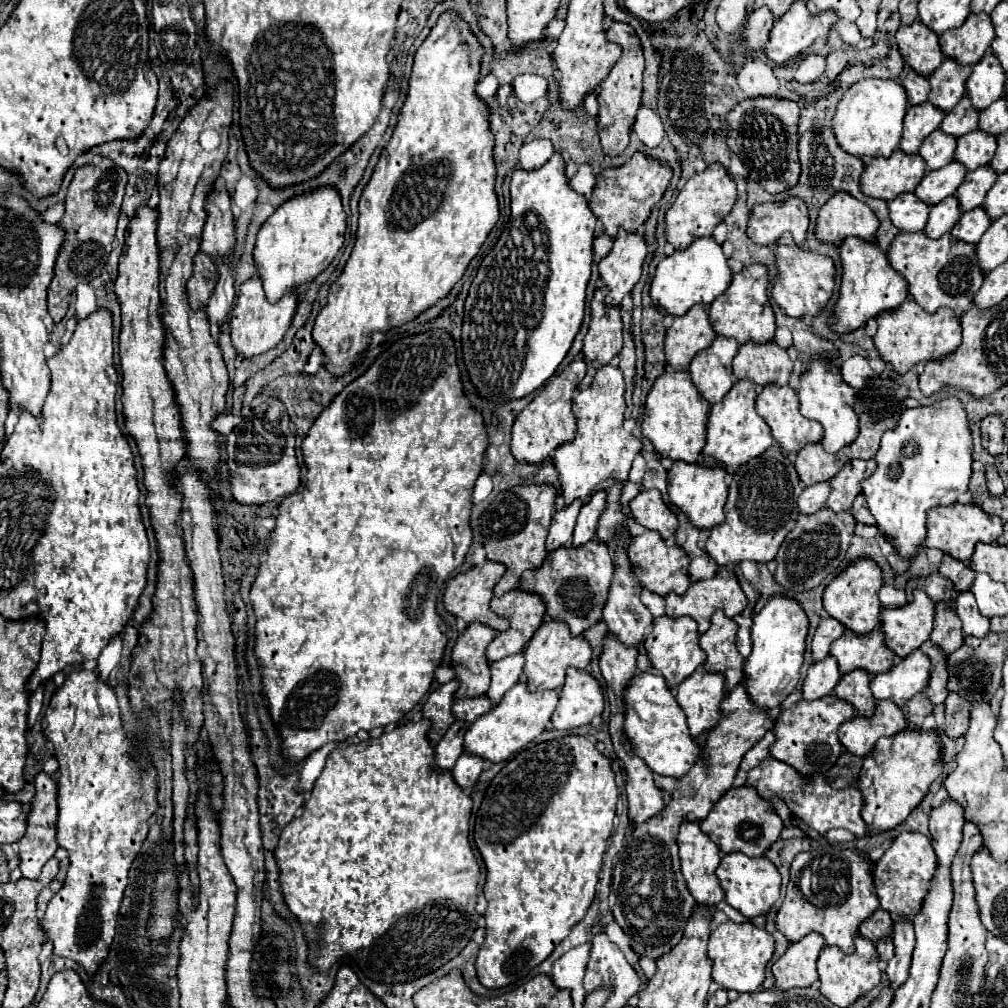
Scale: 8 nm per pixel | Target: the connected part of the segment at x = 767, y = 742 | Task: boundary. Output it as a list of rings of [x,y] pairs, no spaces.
[[[773,731],[765,733],[765,737],[745,753],[745,757],[743,757],[739,769],[741,769],[741,771],[749,771],[749,769],[757,767],[765,757],[769,757],[769,747],[773,745],[773,741],[775,741]]]

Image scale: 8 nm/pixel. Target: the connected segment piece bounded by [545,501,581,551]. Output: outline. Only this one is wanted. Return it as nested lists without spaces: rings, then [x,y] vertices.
[[[575,501],[573,505],[569,505],[569,509],[565,507],[565,509],[561,509],[553,515],[551,529],[549,529],[549,535],[547,535],[547,541],[545,541],[547,551],[559,549],[559,547],[571,543],[571,535],[573,535],[573,527],[575,527],[579,509],[581,509],[581,505]]]

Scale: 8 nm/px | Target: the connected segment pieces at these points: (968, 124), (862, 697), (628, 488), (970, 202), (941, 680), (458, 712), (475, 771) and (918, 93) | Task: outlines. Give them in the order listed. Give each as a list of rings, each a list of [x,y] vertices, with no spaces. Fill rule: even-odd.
[[[963,97],[955,107],[953,111],[949,111],[945,117],[943,117],[943,123],[941,123],[941,131],[951,135],[951,137],[961,137],[961,135],[967,135],[971,131],[977,129],[977,117],[979,113],[971,107],[969,99]]]
[[[855,669],[843,675],[837,683],[837,697],[851,703],[861,717],[871,717],[875,711],[875,699],[871,695],[869,681],[871,677],[865,671]]]
[[[625,481],[623,483],[623,493],[621,493],[621,507],[623,507],[623,513],[625,513],[625,517],[631,521],[631,517],[629,517],[629,511],[627,511],[627,505],[629,505],[629,501],[635,497],[639,493],[639,485],[635,485],[635,483],[631,483],[631,481]]]
[[[989,165],[975,169],[973,173],[967,173],[967,177],[963,179],[963,183],[959,185],[955,197],[959,201],[959,211],[967,213],[975,207],[979,207],[987,195],[987,191],[993,187],[997,179],[997,173],[993,173],[993,169],[989,169]]]
[[[929,641],[923,643],[919,647],[931,661],[931,679],[929,685],[925,689],[929,701],[933,701],[933,705],[941,705],[947,699],[947,667],[945,667],[945,657],[941,653],[941,649],[937,649],[937,645],[929,647]]]
[[[485,695],[475,697],[475,699],[459,699],[453,703],[453,715],[459,721],[473,723],[477,717],[485,715],[491,709],[491,703]]]
[[[463,753],[457,759],[455,767],[451,769],[451,775],[453,775],[453,779],[457,779],[457,785],[461,785],[463,791],[469,791],[475,785],[481,771],[483,771],[483,759],[473,757],[471,753]]]
[[[909,71],[905,79],[901,79],[901,85],[909,97],[909,105],[921,105],[927,101],[929,95],[929,81],[927,77],[921,77],[915,71]]]

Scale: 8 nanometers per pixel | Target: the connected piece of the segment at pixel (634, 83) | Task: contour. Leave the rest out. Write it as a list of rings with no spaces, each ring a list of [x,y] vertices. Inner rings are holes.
[[[613,23],[607,29],[609,41],[621,45],[623,53],[615,61],[613,69],[609,71],[607,79],[597,89],[597,101],[599,101],[599,115],[597,115],[597,131],[601,139],[603,153],[609,157],[617,157],[623,153],[623,149],[629,143],[631,127],[637,115],[637,109],[641,107],[641,77],[643,77],[643,49],[639,45],[637,35],[633,29],[625,23]]]

